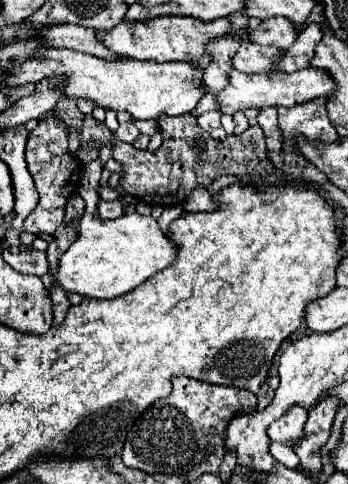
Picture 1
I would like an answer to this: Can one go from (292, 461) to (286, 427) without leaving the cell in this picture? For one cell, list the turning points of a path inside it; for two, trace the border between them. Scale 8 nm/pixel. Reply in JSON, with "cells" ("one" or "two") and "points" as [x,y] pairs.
{"cells":"two","points":[[271,442],[278,442],[287,446],[292,446]]}

